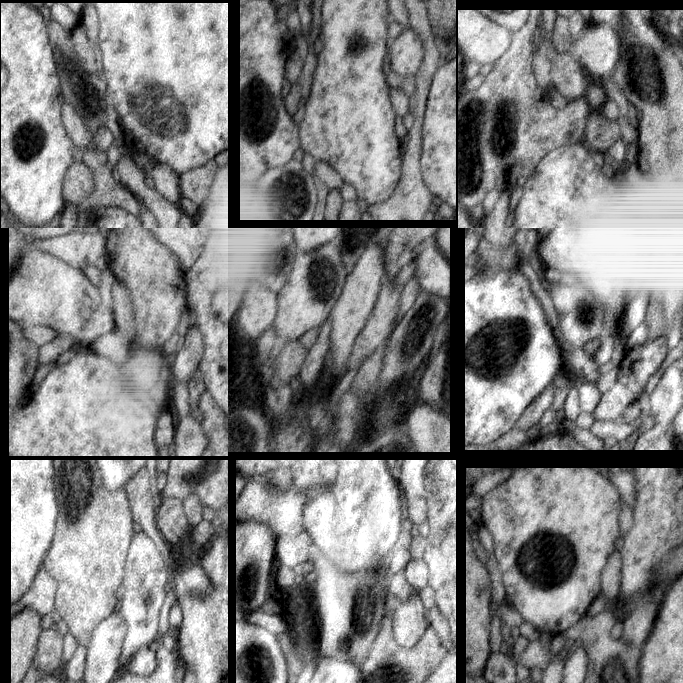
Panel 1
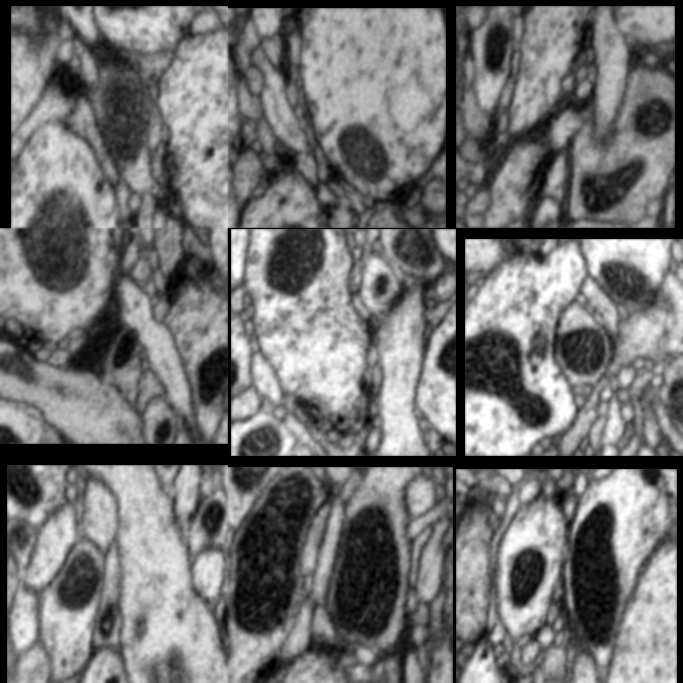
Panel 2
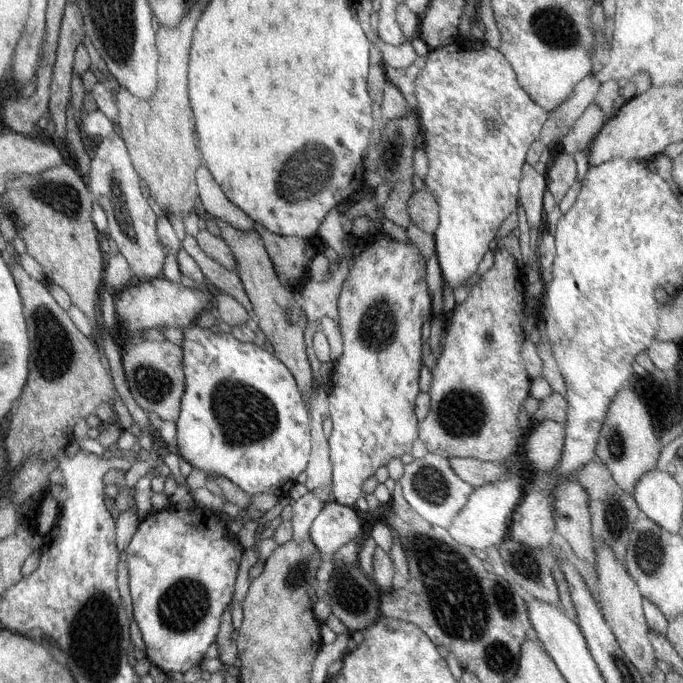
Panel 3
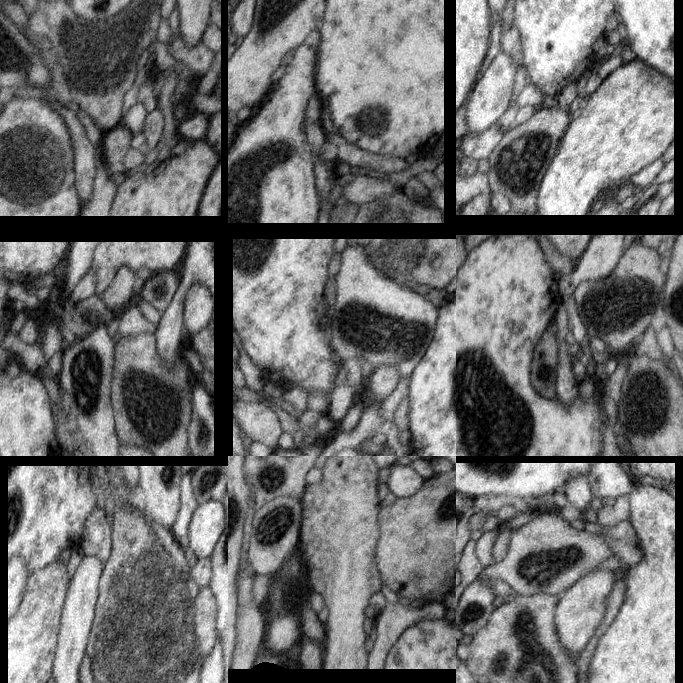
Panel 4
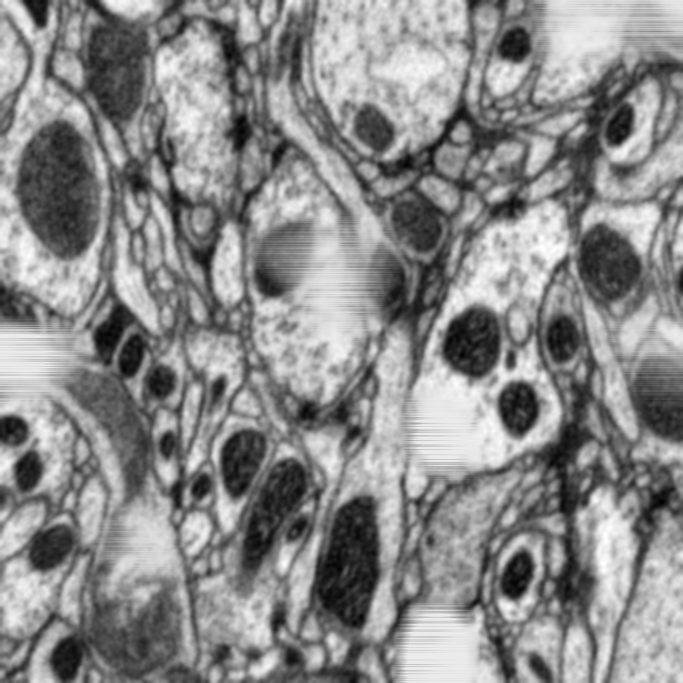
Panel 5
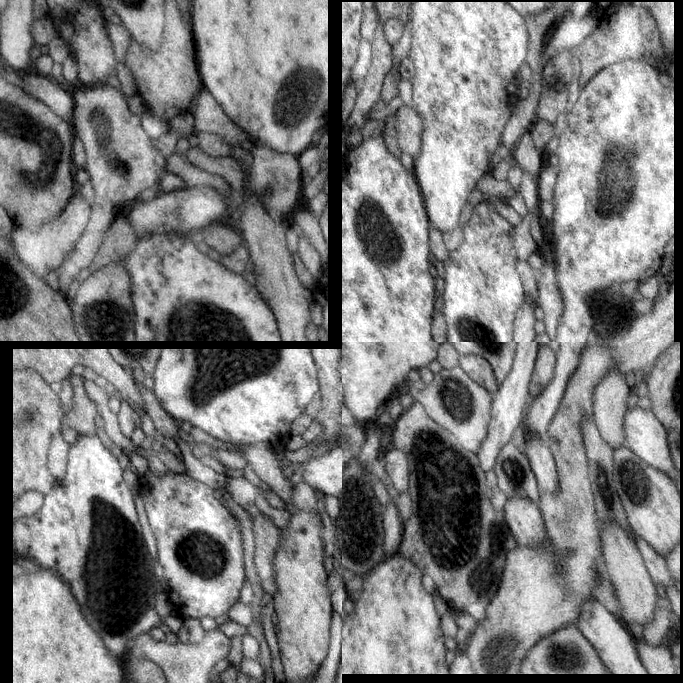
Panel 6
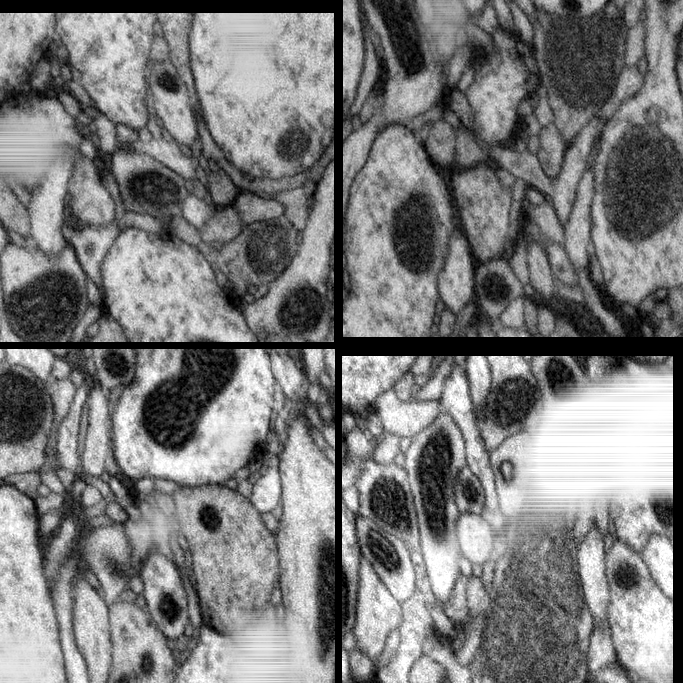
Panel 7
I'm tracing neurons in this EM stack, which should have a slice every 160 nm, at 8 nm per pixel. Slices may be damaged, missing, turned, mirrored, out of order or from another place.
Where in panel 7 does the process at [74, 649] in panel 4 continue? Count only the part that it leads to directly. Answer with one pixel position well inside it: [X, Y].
[589, 551]

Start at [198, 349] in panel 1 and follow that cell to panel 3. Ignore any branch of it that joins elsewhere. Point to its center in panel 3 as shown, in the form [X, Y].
[530, 185]

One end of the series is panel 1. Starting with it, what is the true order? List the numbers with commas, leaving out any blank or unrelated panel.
1, 3, 6, 2, 5, 7, 4

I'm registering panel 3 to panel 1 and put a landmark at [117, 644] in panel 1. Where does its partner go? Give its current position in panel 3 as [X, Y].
[145, 245]

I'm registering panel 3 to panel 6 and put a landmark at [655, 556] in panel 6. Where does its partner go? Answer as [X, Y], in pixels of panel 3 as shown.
[674, 640]

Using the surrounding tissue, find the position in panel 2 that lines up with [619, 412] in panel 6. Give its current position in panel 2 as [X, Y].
[95, 487]

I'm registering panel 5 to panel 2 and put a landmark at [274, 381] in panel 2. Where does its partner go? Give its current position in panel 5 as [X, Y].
[272, 384]

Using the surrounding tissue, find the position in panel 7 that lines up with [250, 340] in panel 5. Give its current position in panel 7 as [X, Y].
[429, 329]

